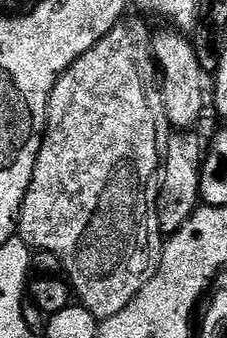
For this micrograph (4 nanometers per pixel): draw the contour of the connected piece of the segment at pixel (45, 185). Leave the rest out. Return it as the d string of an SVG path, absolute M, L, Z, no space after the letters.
M127 16L118 22L96 47L92 47L68 71L64 71L58 78L56 87L50 93L50 106L46 112L46 133L42 136L42 146L36 159L36 167L32 171L32 183L26 192L26 198L22 204L22 212L18 214L18 233L31 250L52 252L59 257L61 268L66 273L68 284L73 296L84 306L92 316L105 319L124 311L132 299L148 283L148 279L155 271L156 254L163 244L164 236L155 224L155 205L157 203L159 178L162 171L163 157L166 144L172 134L172 128L165 117L165 107L162 102L162 90L160 88L159 68L155 64L154 43L152 30L138 17Z

